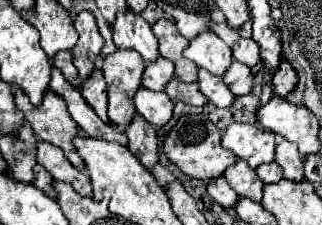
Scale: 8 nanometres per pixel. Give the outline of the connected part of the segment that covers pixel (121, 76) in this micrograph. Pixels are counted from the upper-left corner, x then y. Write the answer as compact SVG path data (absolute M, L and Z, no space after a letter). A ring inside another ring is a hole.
M116 50L104 56L102 72L108 84L108 118L116 126L128 126L136 114L132 96L140 88L144 60L136 50Z

